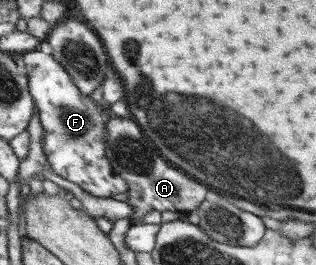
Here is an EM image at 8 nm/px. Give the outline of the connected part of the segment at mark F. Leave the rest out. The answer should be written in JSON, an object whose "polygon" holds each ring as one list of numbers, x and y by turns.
{"polygon":[[38,48,22,54,22,60,29,72,29,87,36,99,43,128,42,147,52,170,94,196,108,198,112,194,127,192,128,183,116,174,107,155,107,122,113,116,109,108,104,111,80,91,71,74,53,54,44,54]]}

